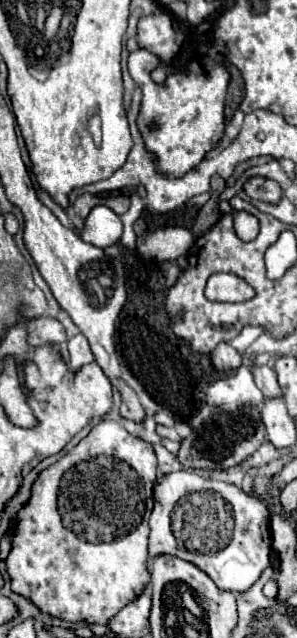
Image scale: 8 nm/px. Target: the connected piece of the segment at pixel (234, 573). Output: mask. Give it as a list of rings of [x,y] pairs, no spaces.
[[[174,472],[164,476],[154,488],[154,510],[150,516],[150,560],[158,556],[158,552],[170,552],[174,556],[182,556],[192,564],[198,564],[216,584],[218,588],[226,588],[230,592],[248,590],[262,574],[262,570],[270,564],[270,520],[266,506],[254,496],[248,496],[242,488],[202,478],[194,472]]]

